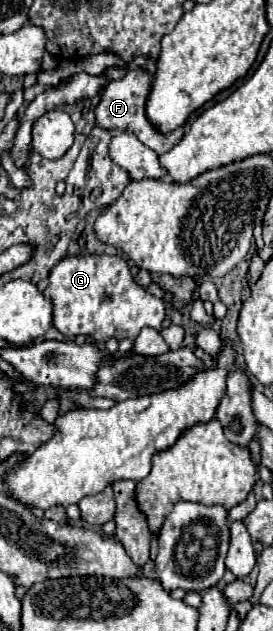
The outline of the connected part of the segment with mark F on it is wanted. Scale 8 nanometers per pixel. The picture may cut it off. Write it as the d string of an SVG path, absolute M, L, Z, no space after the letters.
M134 66L126 70L126 74L118 80L110 80L98 94L98 104L94 108L96 114L96 124L104 130L126 130L138 136L138 140L152 148L156 154L168 152L168 148L174 148L180 142L180 136L184 134L184 126L178 126L170 134L162 134L146 116L146 102L152 90L152 76L148 74L146 68Z

